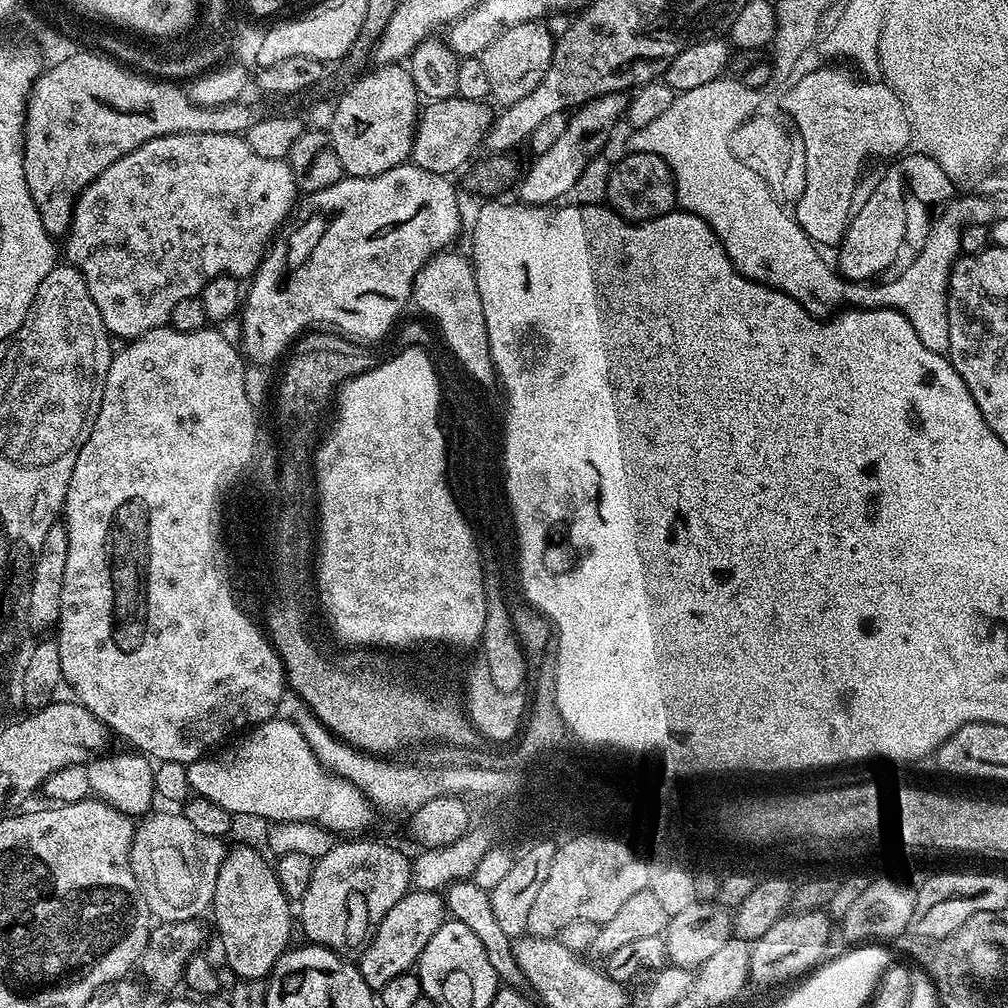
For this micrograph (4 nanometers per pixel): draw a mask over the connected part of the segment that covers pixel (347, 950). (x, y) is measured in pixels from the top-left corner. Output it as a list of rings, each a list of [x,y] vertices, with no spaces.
[[[344,838],[333,843],[326,854],[322,854],[312,865],[312,877],[306,894],[298,902],[298,928],[305,932],[313,944],[321,944],[340,953],[345,958],[355,957],[363,952],[378,930],[386,910],[394,906],[412,888],[412,860],[404,852],[379,844],[376,840],[364,838]]]

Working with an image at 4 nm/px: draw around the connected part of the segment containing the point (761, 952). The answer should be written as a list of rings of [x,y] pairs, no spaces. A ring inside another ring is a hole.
[[[824,910],[811,912],[793,911],[780,917],[762,938],[751,941],[752,953],[748,967],[749,981],[760,988],[776,988],[787,985],[797,978],[812,972],[829,955],[828,939],[832,936],[829,913]],[[828,952],[828,953],[827,953]],[[788,980],[788,981],[787,981]]]

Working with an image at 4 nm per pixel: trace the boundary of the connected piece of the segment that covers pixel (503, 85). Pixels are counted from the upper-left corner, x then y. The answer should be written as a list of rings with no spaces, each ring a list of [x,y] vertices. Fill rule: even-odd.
[[[543,21],[519,23],[507,28],[480,55],[490,85],[490,98],[504,107],[521,101],[538,86],[553,60],[555,37]]]

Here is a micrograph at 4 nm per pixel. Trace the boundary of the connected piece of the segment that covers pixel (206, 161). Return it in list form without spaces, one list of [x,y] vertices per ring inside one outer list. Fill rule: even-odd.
[[[179,132],[162,138],[154,138],[138,146],[138,150],[130,150],[130,154],[118,158],[114,166],[106,166],[106,170],[102,170],[102,174],[98,174],[98,178],[94,178],[94,182],[90,182],[86,190],[82,190],[82,194],[72,208],[72,224],[68,227],[68,235],[63,237],[62,252],[63,255],[64,252],[68,255],[65,256],[67,263],[73,264],[82,274],[82,278],[86,278],[90,298],[94,298],[94,306],[98,306],[98,314],[102,314],[102,322],[108,333],[112,336],[121,336],[127,342],[155,328],[165,327],[176,303],[182,298],[199,296],[208,280],[219,276],[251,277],[263,260],[278,229],[291,217],[297,203],[296,179],[287,159],[275,160],[254,154],[254,150],[250,150],[247,139],[243,135]]]

